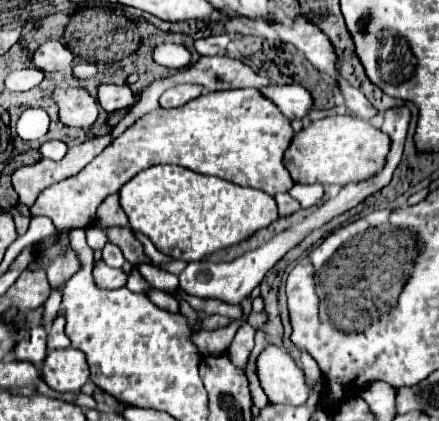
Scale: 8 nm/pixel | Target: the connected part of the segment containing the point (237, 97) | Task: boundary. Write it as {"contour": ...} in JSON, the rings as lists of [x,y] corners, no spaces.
{"contour":[[[234,88],[224,92],[200,94],[192,102],[180,108],[158,108],[144,118],[138,118],[122,136],[112,140],[104,152],[100,152],[84,170],[48,186],[34,206],[32,216],[44,214],[52,218],[56,234],[34,244],[36,250],[58,242],[66,228],[92,226],[96,220],[96,208],[100,202],[116,194],[130,178],[140,170],[154,164],[178,164],[194,172],[208,176],[220,176],[222,180],[260,188],[270,196],[288,192],[294,186],[292,176],[284,166],[284,152],[294,138],[290,120],[284,118],[280,108],[264,98],[258,88]]]}

